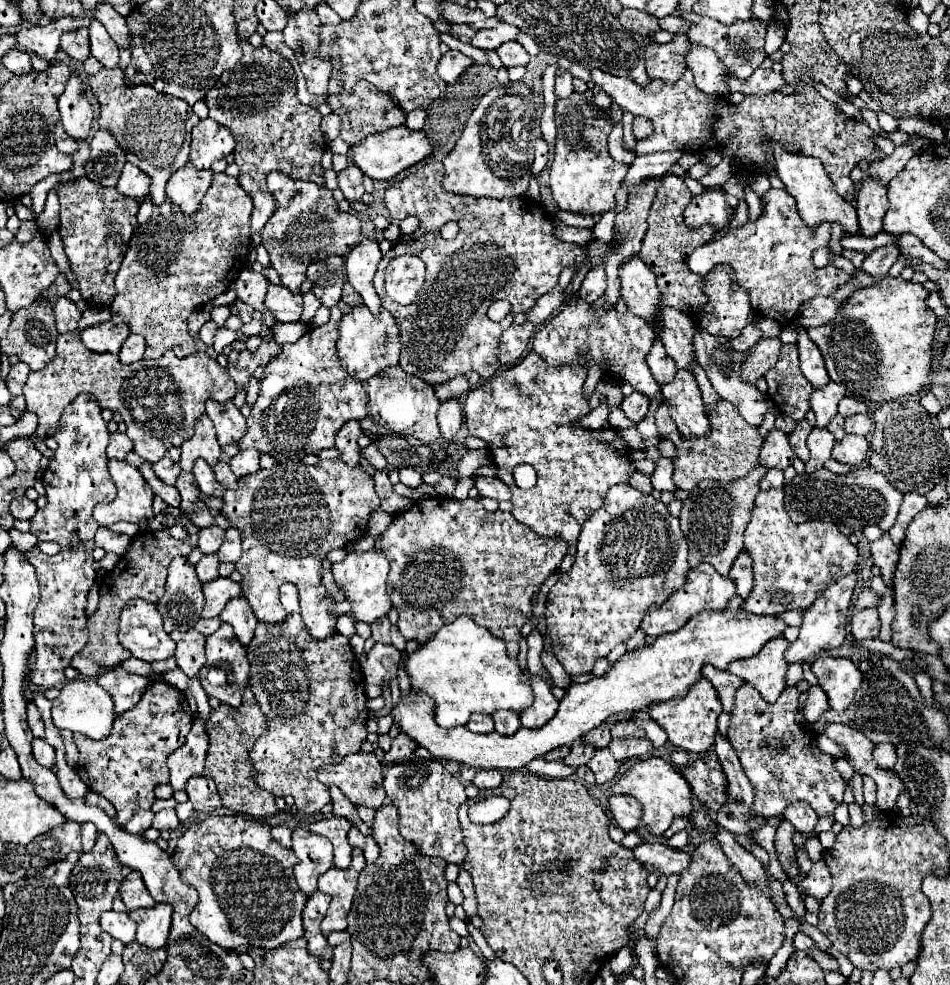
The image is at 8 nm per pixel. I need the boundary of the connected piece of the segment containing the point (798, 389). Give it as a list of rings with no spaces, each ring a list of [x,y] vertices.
[[[795,345],[781,347],[781,357],[777,365],[767,371],[765,379],[769,383],[767,393],[777,403],[777,407],[793,421],[805,419],[809,411],[809,395],[813,387],[801,375],[799,353]]]

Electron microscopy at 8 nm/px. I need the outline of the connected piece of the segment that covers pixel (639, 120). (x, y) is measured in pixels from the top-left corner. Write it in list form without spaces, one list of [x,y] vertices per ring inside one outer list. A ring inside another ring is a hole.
[[[635,117],[633,133],[635,133],[635,139],[649,137],[653,133],[653,123],[649,123],[649,119],[645,119],[645,117]]]

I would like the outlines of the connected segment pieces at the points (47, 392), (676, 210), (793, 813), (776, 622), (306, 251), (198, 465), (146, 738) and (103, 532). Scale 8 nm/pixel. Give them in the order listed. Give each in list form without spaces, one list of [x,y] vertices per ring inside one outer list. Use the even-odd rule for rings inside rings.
[[[71,331],[59,335],[57,355],[45,369],[33,371],[23,389],[27,411],[39,415],[39,427],[35,433],[39,439],[45,439],[49,431],[59,425],[63,409],[79,393],[91,393],[97,397],[101,407],[121,413],[127,425],[127,435],[135,441],[135,453],[149,463],[155,463],[165,455],[165,451],[181,447],[181,443],[193,435],[193,425],[205,413],[207,399],[225,403],[235,397],[237,385],[229,377],[227,369],[205,351],[179,359],[169,349],[157,361],[141,359],[133,365],[123,365],[117,355],[85,349],[81,333]]]
[[[667,173],[661,179],[661,187],[657,187],[657,193],[655,193],[655,199],[651,205],[651,213],[647,219],[649,229],[643,239],[643,249],[639,253],[639,259],[655,273],[657,287],[661,289],[663,305],[683,311],[689,317],[695,317],[699,313],[699,309],[705,305],[707,295],[701,289],[703,277],[689,271],[687,259],[697,247],[709,243],[715,237],[715,233],[711,227],[701,227],[697,231],[687,229],[687,225],[683,223],[683,209],[685,209],[685,205],[689,205],[689,199],[693,199],[693,193],[689,191],[689,187],[685,185],[683,179],[679,179],[677,175],[671,175],[671,173]]]
[[[797,801],[797,803],[791,803],[789,807],[783,812],[783,818],[788,820],[797,833],[803,833],[803,835],[809,835],[813,833],[813,827],[817,823],[817,813],[809,807],[809,803],[805,801]]]
[[[731,609],[703,611],[703,613],[695,615],[695,617],[691,617],[687,621],[687,625],[683,625],[679,631],[673,631],[673,633],[657,637],[657,641],[651,647],[641,647],[641,649],[637,649],[637,651],[627,653],[625,657],[621,657],[615,663],[615,667],[607,671],[605,677],[601,677],[601,679],[593,677],[585,685],[579,685],[579,683],[569,685],[567,695],[561,699],[559,709],[557,709],[555,717],[549,723],[545,723],[539,729],[525,729],[525,727],[521,727],[511,737],[497,735],[495,731],[487,733],[487,735],[477,735],[477,733],[471,733],[467,727],[443,729],[435,721],[433,701],[429,699],[429,695],[421,695],[421,693],[415,693],[415,691],[409,693],[407,703],[399,701],[399,705],[393,709],[393,717],[395,717],[395,721],[401,723],[401,731],[403,733],[407,733],[413,741],[417,741],[419,747],[429,749],[435,757],[457,761],[457,763],[463,763],[463,765],[469,765],[469,767],[475,767],[475,769],[513,771],[513,769],[525,767],[529,761],[533,761],[537,757],[543,757],[551,749],[557,749],[557,747],[563,747],[563,745],[571,747],[581,735],[585,735],[587,731],[599,727],[613,713],[641,711],[641,707],[649,707],[651,703],[663,703],[663,701],[669,701],[673,697],[683,697],[689,691],[689,687],[701,677],[701,665],[709,663],[709,665],[713,665],[717,669],[727,669],[727,665],[731,661],[735,661],[735,659],[747,659],[747,657],[757,655],[757,651],[761,651],[761,647],[769,639],[781,637],[783,631],[785,631],[785,627],[787,627],[787,623],[783,619],[779,619],[779,617],[759,617],[759,615],[747,613],[745,609],[735,609],[735,611],[731,611]]]
[[[271,171],[267,187],[275,197],[275,213],[263,227],[263,247],[269,253],[271,267],[279,273],[281,285],[297,295],[309,263],[329,255],[345,257],[361,241],[361,221],[351,211],[339,213],[333,193],[327,187],[317,187],[317,183],[291,179],[281,171]]]
[[[201,459],[195,461],[193,475],[195,475],[195,481],[197,481],[197,485],[199,485],[199,489],[201,489],[203,493],[213,495],[213,497],[223,497],[223,491],[225,491],[225,489],[221,487],[221,483],[217,483],[213,469],[211,469],[205,461],[201,461]]]
[[[155,681],[149,685],[137,707],[115,719],[107,739],[93,741],[85,735],[73,735],[79,749],[75,771],[91,791],[103,795],[115,807],[119,825],[125,825],[135,811],[151,809],[155,801],[153,789],[159,783],[169,783],[167,757],[185,743],[191,723],[193,715],[185,695],[165,681]]]
[[[101,527],[95,535],[95,545],[105,549],[105,551],[111,551],[115,555],[123,555],[125,549],[129,547],[129,537],[127,535],[117,535],[117,533],[111,533],[109,529]]]

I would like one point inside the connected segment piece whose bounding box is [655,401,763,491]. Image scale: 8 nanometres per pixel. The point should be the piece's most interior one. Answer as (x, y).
(730, 451)

